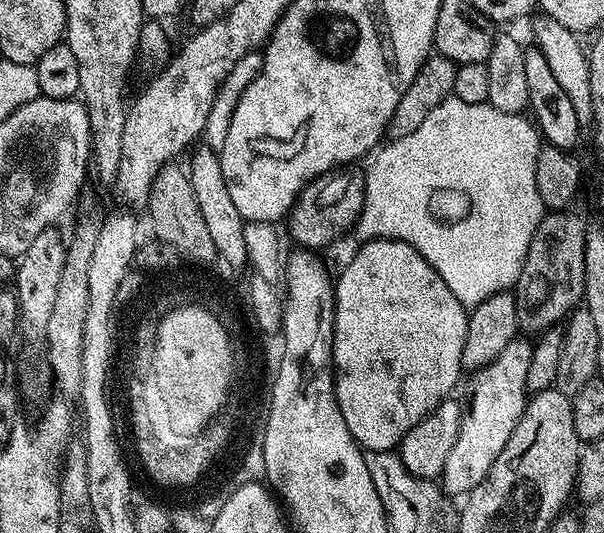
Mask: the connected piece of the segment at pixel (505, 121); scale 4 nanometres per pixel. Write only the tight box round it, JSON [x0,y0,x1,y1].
[354,97,546,309]

